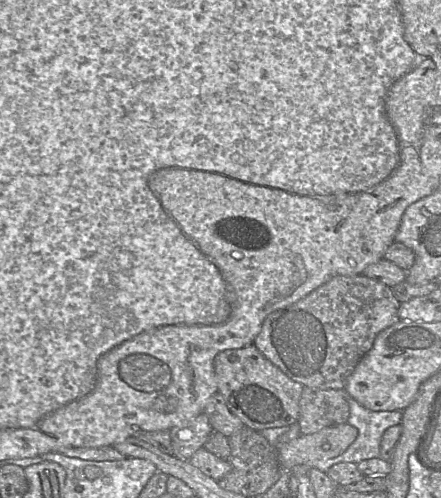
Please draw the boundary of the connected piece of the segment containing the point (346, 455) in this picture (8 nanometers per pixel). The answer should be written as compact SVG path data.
M345 390L343 396L350 407L348 423L357 428L358 436L343 454L312 462L309 469L316 468L327 473L333 465L341 462L358 464L363 460L380 458L380 444L385 430L401 424L402 411L372 411L359 404Z

